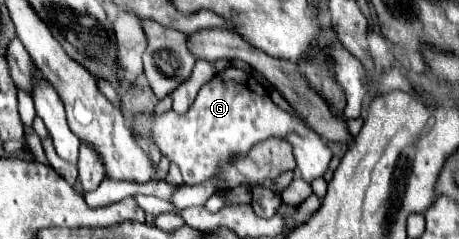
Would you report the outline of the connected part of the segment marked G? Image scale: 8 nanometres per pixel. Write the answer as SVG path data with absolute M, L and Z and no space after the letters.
M236 67L220 71L210 83L206 83L188 113L178 115L174 111L168 111L160 117L136 117L134 127L148 139L154 137L154 141L162 149L162 155L166 155L180 167L186 185L198 185L212 179L218 173L220 165L228 165L236 157L246 155L246 151L268 137L290 139L294 157L298 159L300 175L308 183L322 177L332 161L332 151L320 139L320 135L310 131L310 127L306 127L302 119L292 119L290 113L274 105L266 89L254 79L254 75Z

